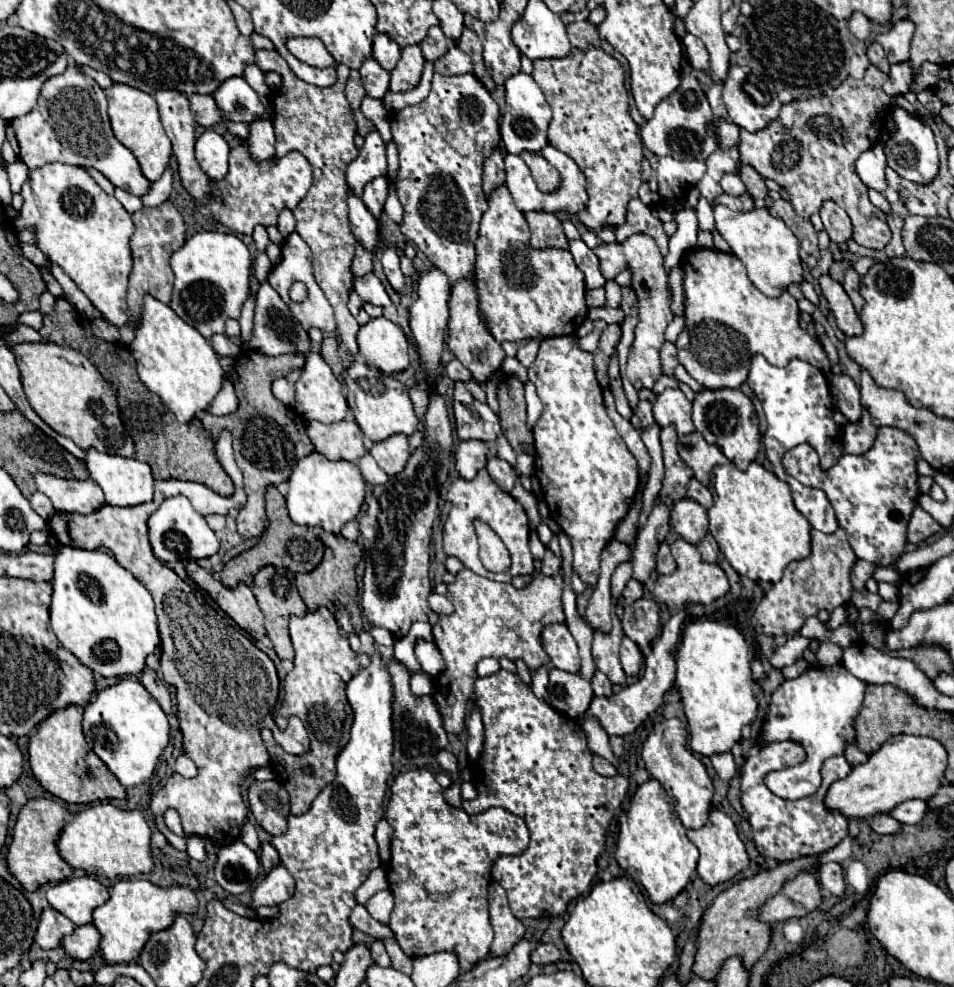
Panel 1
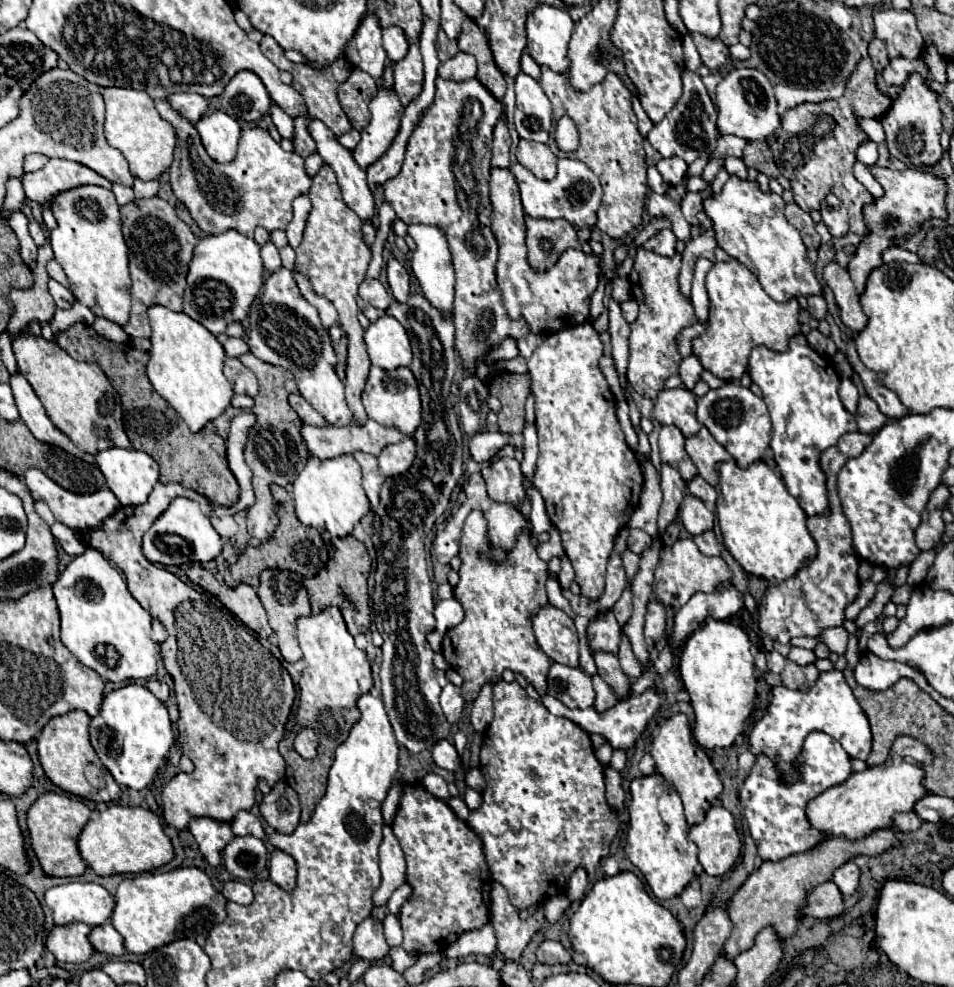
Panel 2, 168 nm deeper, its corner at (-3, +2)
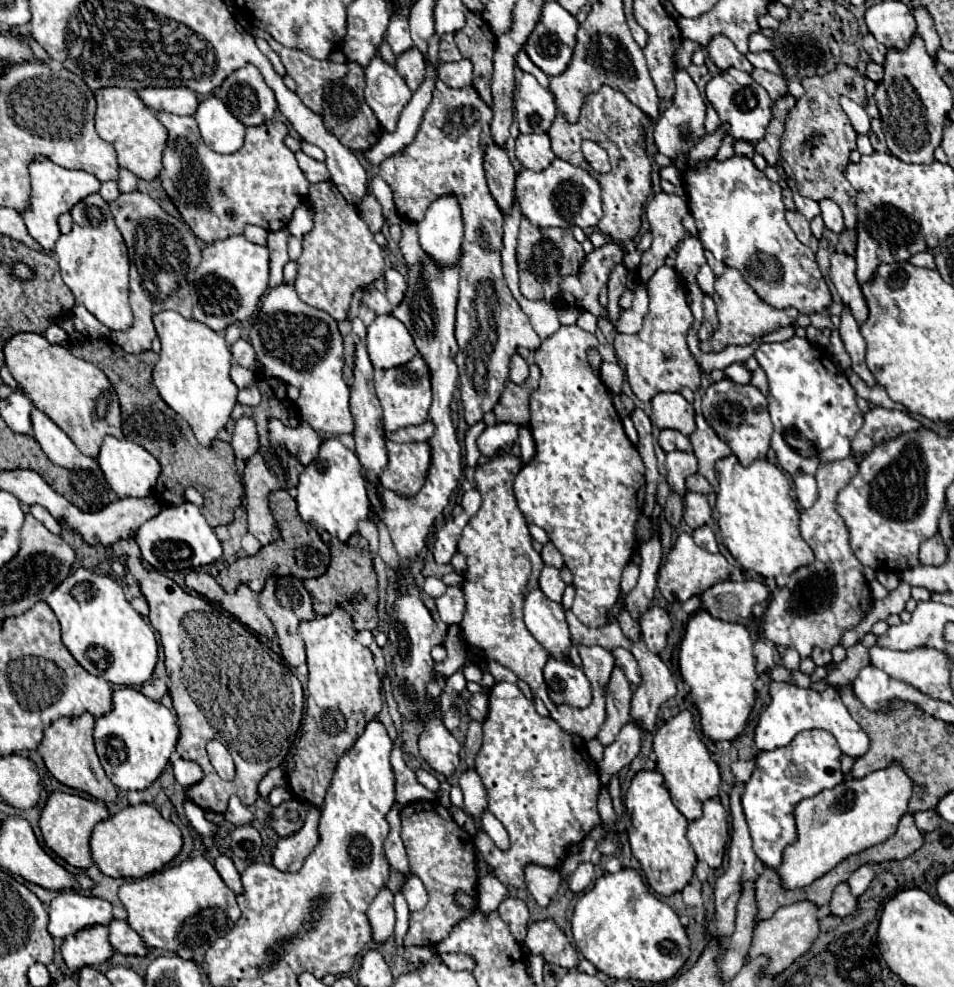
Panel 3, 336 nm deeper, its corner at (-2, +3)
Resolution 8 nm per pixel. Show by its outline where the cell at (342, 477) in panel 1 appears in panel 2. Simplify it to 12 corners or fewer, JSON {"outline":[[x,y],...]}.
{"outline":[[350,456],[308,458],[294,480],[302,524],[348,536],[370,502]]}

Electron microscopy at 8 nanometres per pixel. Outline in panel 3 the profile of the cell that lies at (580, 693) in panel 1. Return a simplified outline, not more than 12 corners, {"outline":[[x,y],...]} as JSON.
{"outline":[[565,661],[543,669],[555,705],[587,707],[591,683]]}

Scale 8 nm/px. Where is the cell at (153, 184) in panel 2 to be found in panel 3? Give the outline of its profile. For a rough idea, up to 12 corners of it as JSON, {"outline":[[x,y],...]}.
{"outline":[[121,169],[119,187],[123,193],[137,191],[137,177]]}

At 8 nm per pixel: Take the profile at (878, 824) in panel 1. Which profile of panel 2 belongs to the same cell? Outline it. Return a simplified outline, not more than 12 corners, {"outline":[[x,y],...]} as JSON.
{"outline":[[912,810],[894,816],[894,826],[902,832],[918,830],[922,818]]}

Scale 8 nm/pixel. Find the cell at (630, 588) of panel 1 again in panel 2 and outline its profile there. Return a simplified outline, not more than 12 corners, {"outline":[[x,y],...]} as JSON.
{"outline":[[622,592],[612,612],[620,626],[632,616],[632,592]]}

